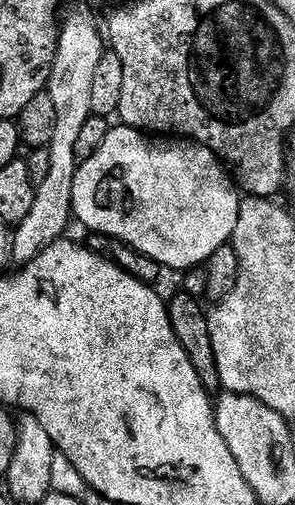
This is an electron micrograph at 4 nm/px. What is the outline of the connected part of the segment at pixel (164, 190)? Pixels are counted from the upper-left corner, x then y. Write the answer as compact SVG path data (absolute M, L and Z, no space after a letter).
M124 125L110 126L103 145L77 168L73 186L73 214L89 231L106 235L106 240L126 243L151 257L162 269L178 273L202 266L215 249L226 246L239 221L242 196L226 166L211 149L192 141L170 141L150 137L144 131Z

